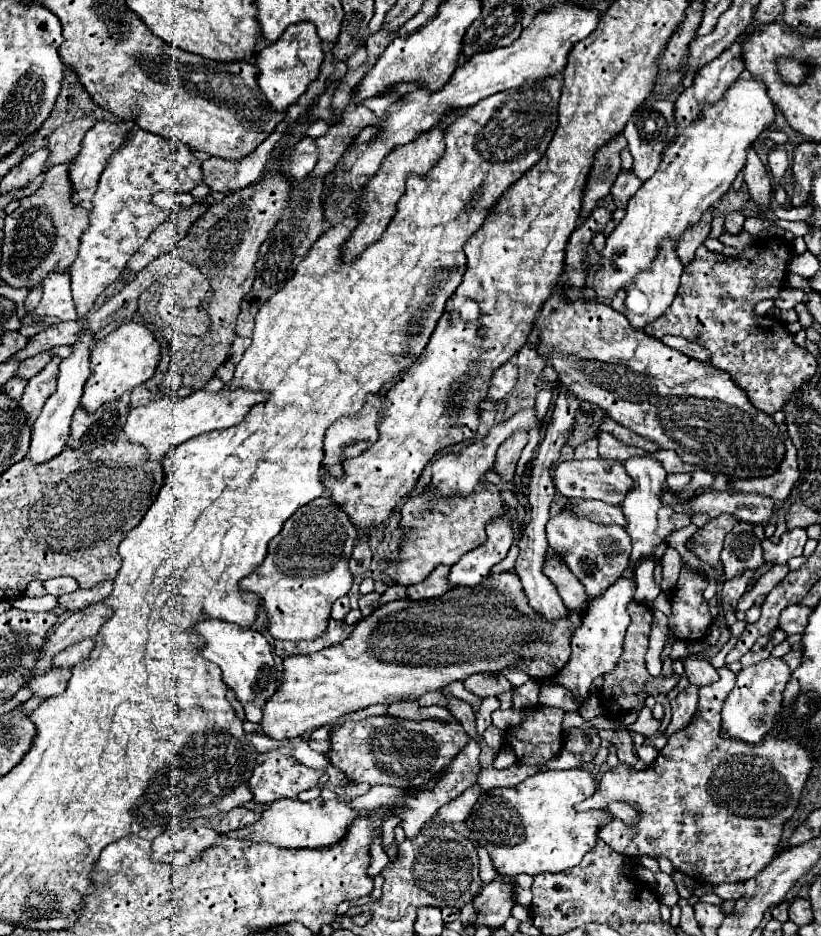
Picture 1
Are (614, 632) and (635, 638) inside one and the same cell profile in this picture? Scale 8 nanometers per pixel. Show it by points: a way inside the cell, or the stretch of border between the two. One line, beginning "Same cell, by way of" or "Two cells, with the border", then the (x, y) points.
Two cells, with the border (602, 677), (609, 674), (614, 670), (615, 665), (619, 664), (619, 659), (623, 654), (624, 638), (631, 622), (629, 605), (635, 601)

